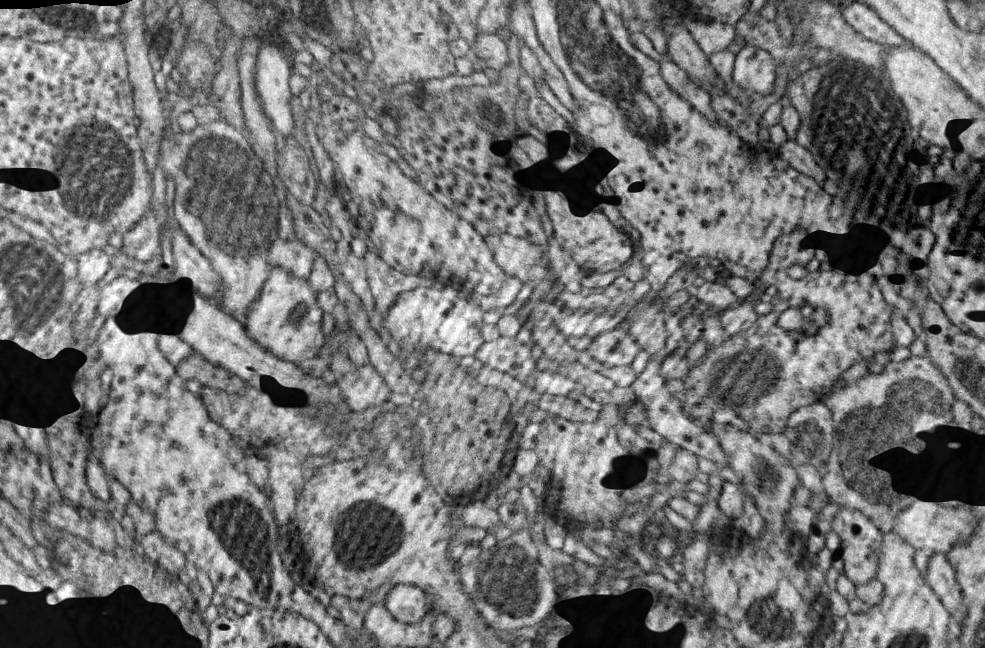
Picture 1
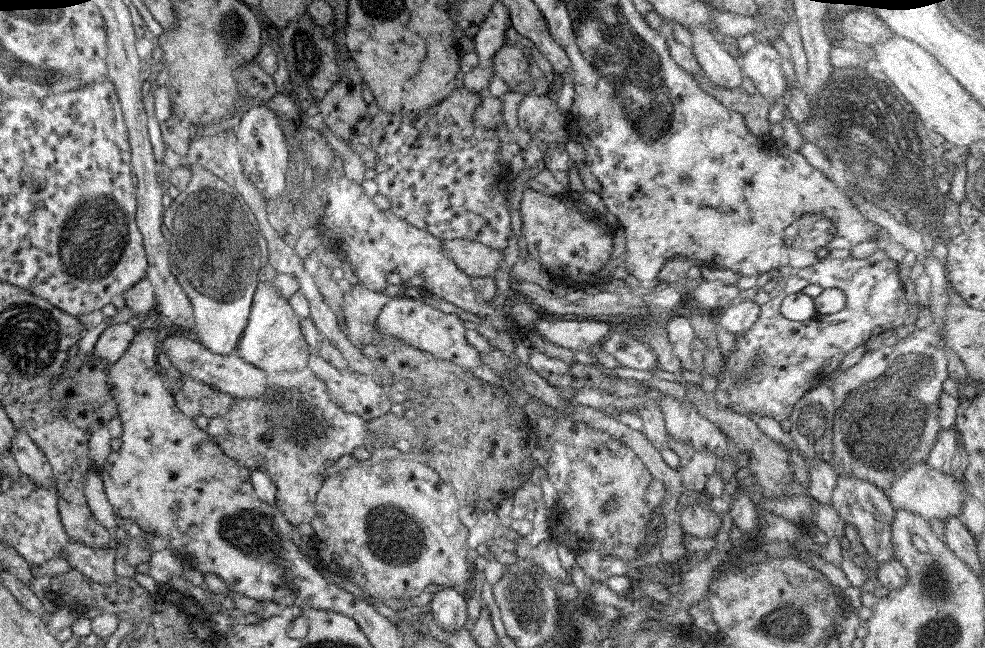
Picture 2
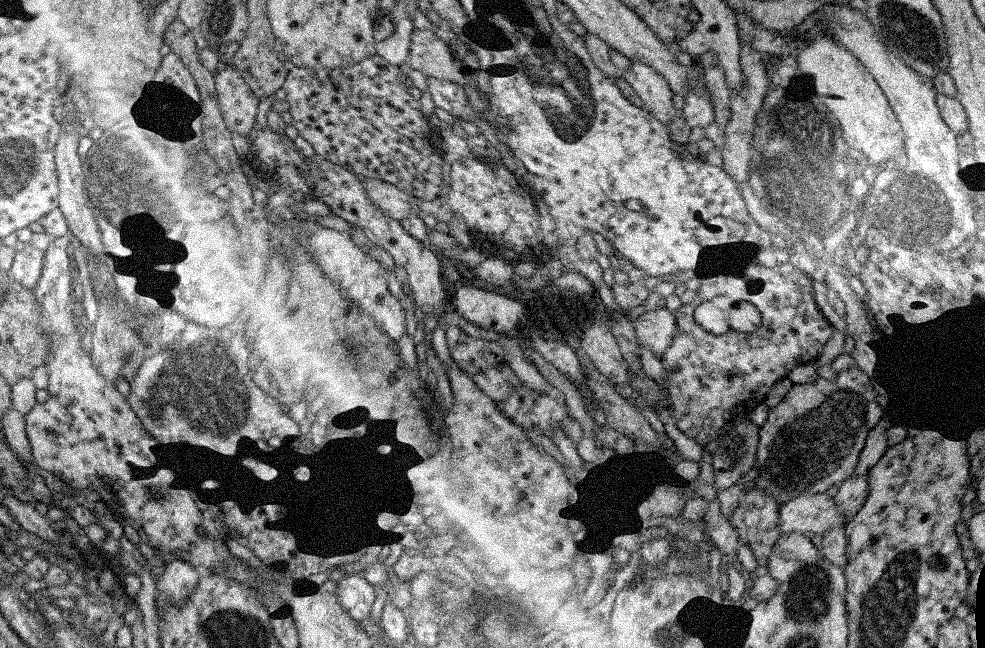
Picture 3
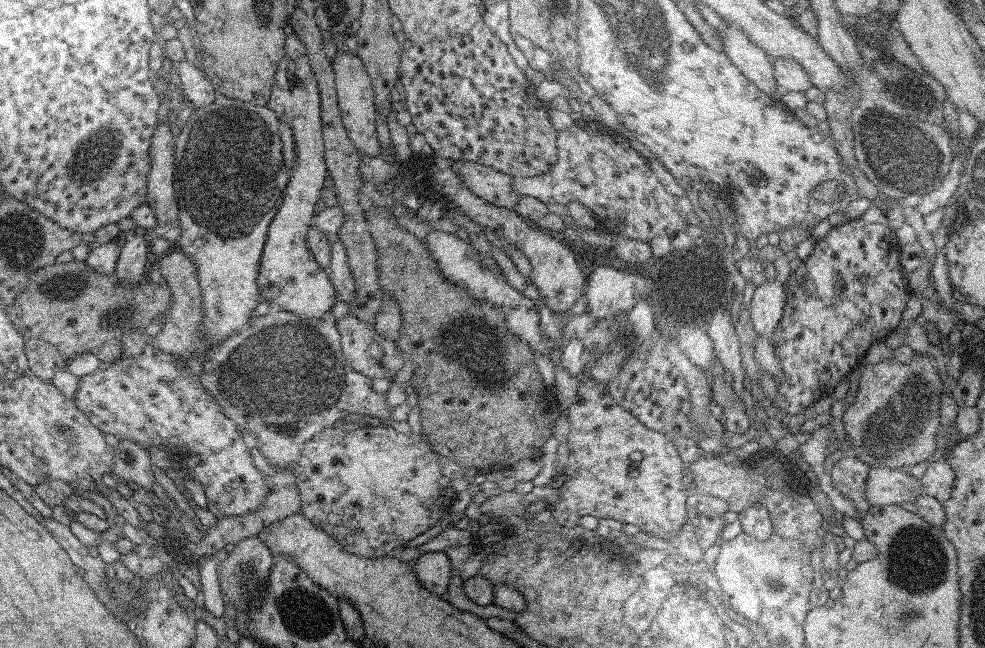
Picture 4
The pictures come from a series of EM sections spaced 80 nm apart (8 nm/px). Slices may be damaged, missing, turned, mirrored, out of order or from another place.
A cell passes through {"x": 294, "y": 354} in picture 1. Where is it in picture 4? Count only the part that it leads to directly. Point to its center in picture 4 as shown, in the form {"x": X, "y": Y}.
{"x": 292, "y": 280}

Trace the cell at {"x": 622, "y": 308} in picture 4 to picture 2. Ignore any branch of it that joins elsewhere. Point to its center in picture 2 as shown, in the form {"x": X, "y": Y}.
{"x": 577, "y": 335}

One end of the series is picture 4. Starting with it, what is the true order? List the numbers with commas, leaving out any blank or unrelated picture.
4, 3, 2, 1

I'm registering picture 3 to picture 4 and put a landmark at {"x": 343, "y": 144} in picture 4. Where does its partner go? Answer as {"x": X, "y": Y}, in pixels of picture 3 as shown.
{"x": 223, "y": 144}

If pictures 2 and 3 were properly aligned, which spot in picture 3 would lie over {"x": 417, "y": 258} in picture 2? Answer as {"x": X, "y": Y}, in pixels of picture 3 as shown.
{"x": 352, "y": 196}

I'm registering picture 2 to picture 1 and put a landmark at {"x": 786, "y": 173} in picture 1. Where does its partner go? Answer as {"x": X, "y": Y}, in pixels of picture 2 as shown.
{"x": 799, "y": 165}

